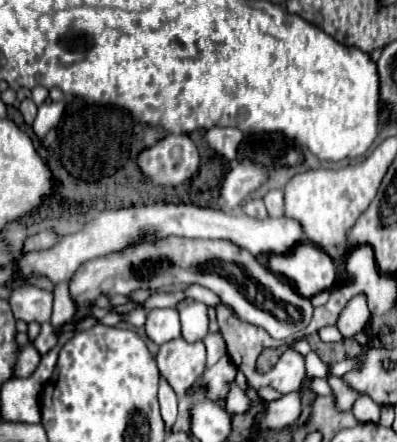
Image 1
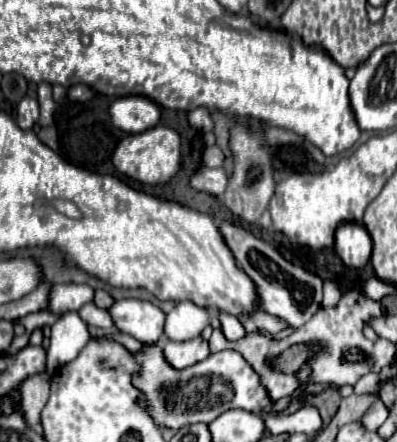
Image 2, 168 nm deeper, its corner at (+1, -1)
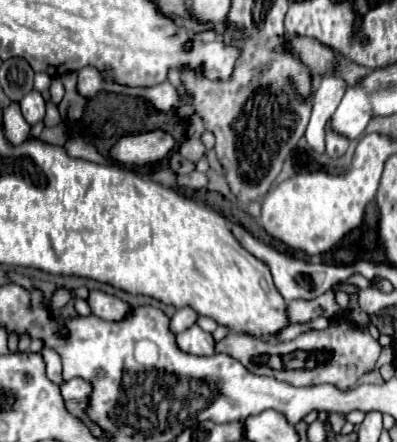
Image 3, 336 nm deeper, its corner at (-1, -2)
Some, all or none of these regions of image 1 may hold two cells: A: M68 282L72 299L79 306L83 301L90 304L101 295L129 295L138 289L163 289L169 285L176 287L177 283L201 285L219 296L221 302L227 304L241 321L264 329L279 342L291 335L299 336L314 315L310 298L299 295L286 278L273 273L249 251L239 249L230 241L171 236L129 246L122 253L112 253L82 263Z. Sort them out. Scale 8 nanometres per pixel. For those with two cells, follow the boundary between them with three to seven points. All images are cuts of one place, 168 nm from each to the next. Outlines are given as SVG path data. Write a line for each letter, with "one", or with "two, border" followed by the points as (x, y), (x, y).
A: one

